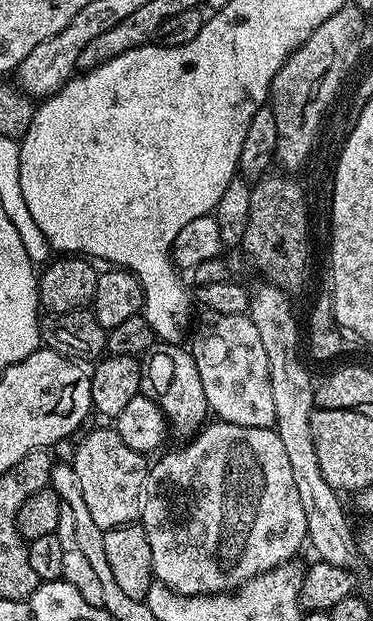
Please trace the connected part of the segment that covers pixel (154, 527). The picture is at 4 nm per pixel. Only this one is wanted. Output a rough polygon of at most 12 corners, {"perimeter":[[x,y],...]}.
{"perimeter":[[273,427],[149,467],[156,582],[224,595],[306,546]]}

